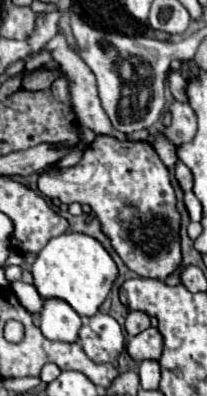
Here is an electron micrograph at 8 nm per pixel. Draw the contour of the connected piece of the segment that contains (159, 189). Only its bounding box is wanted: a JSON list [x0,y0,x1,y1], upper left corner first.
[38,134,180,280]

